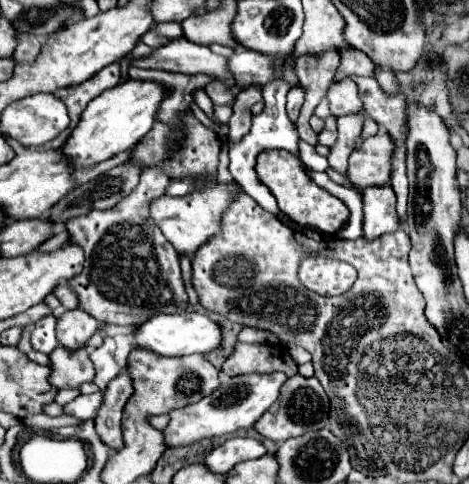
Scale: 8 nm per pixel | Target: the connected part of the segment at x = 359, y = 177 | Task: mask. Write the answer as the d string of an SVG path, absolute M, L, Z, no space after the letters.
M374 134L362 142L362 146L354 148L348 160L348 176L350 182L358 188L366 188L370 184L390 184L394 156L394 140L390 136Z

